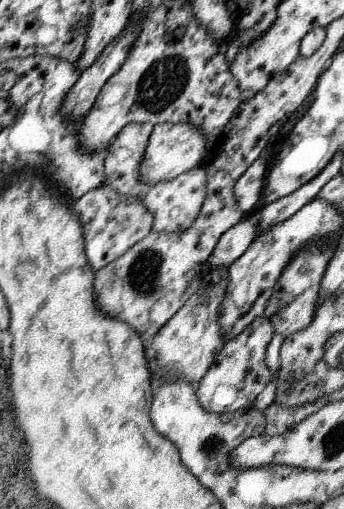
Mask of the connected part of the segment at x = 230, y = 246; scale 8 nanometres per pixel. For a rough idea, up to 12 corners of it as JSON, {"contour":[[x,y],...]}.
{"contour":[[257,207],[222,234],[209,270],[228,270],[256,238]]}

